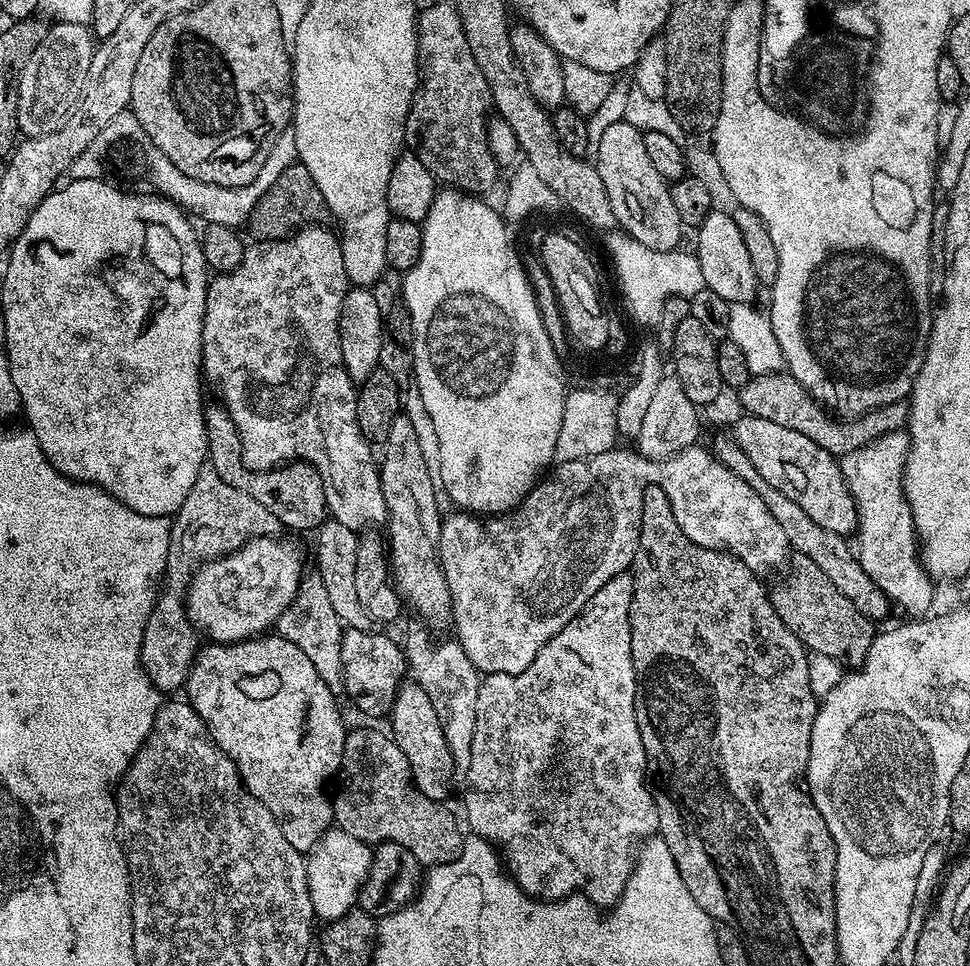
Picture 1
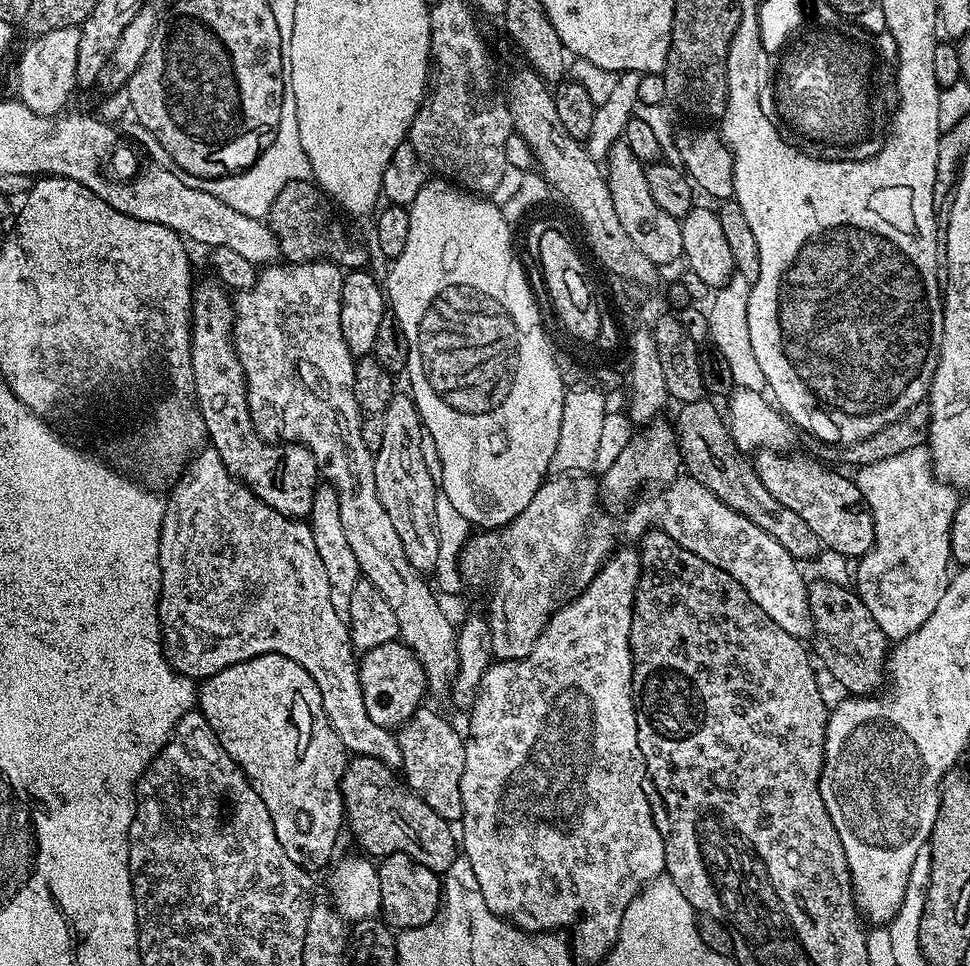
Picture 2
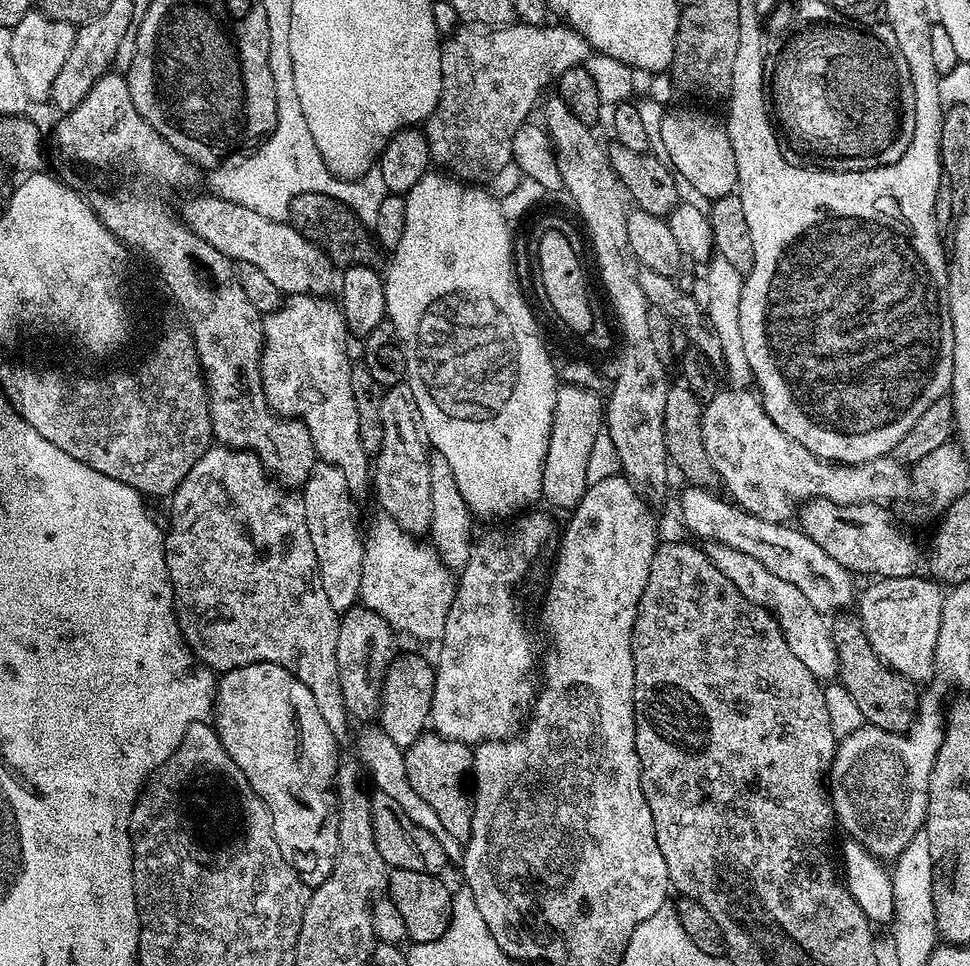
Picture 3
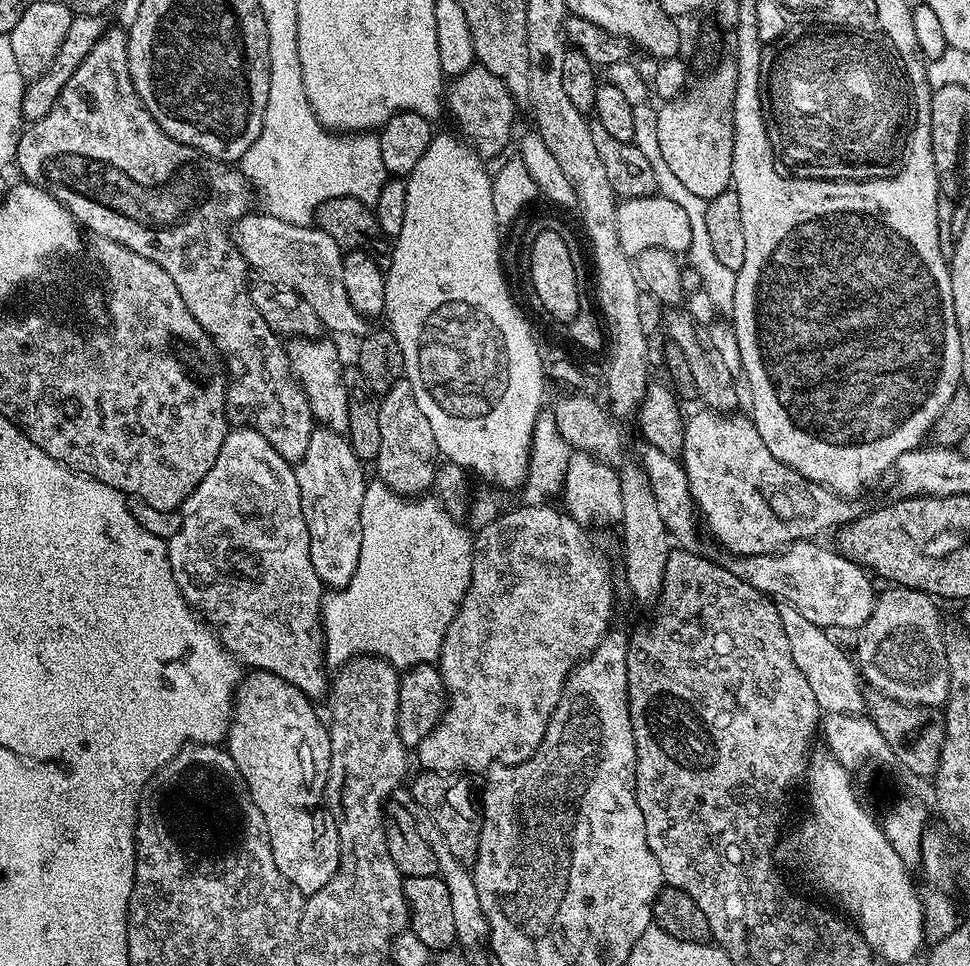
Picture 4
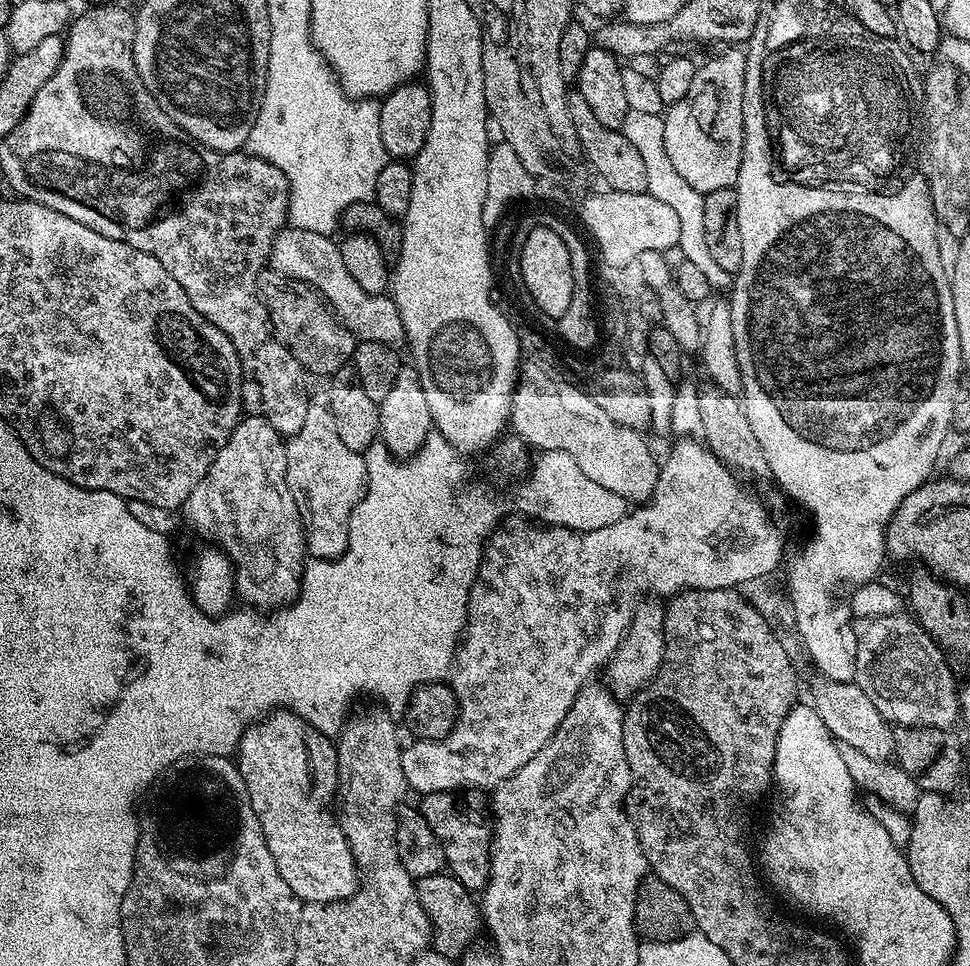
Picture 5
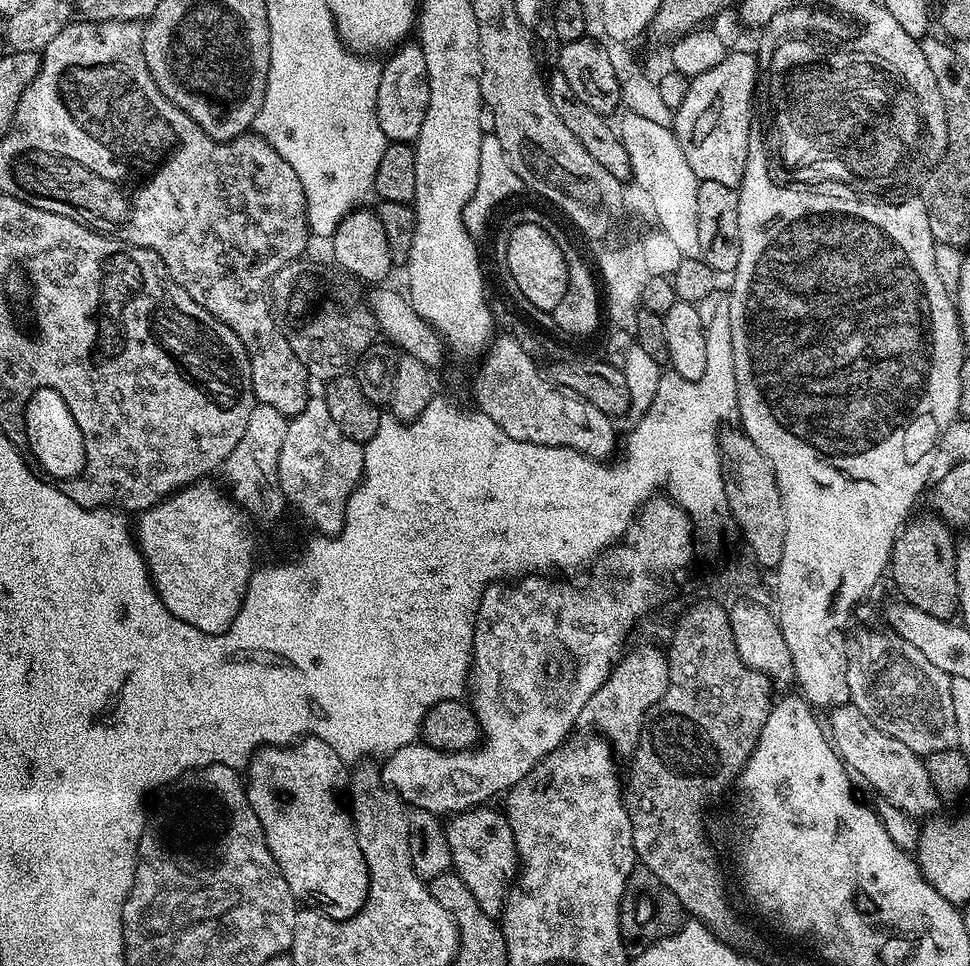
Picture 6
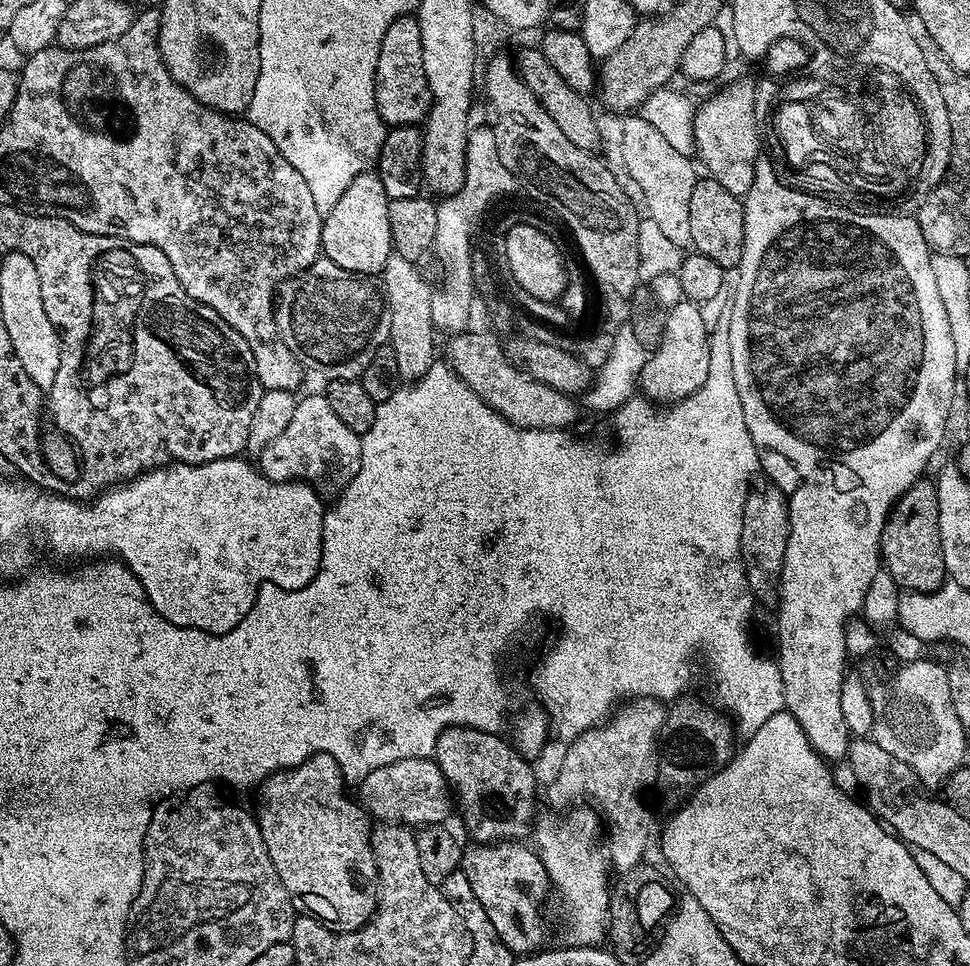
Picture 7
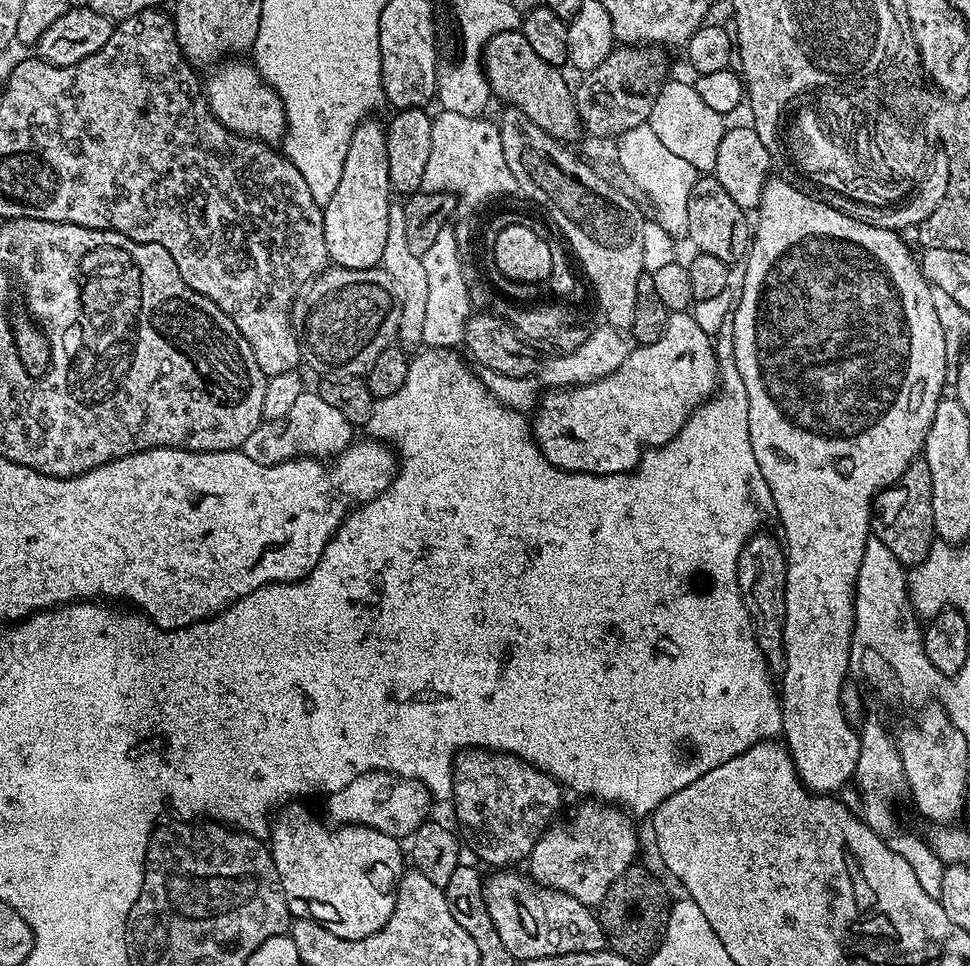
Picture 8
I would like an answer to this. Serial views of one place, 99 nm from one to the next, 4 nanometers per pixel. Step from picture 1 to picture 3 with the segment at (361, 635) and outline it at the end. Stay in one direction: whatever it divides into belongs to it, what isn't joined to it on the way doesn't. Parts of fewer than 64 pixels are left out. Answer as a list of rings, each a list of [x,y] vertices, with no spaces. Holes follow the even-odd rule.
[[[416,652],[397,655],[384,675],[384,685],[380,691],[379,731],[384,732],[402,749],[408,749],[429,727],[434,698],[436,670],[431,659]]]

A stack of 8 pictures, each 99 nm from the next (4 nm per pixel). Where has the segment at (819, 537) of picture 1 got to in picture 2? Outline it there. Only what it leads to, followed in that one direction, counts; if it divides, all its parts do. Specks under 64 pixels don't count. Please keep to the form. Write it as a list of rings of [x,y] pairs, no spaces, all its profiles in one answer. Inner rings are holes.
[[[705,398],[685,404],[674,419],[676,443],[680,445],[680,459],[687,475],[705,484],[719,500],[726,502],[726,506],[750,518],[754,526],[762,526],[766,534],[786,546],[797,562],[814,559],[822,552],[822,545],[814,530],[810,530],[810,526],[802,522],[798,514],[794,514],[794,510],[782,506],[782,502],[778,502],[778,498],[774,498],[774,494],[762,486],[753,461],[736,447],[721,409],[719,412],[711,402],[711,399]]]

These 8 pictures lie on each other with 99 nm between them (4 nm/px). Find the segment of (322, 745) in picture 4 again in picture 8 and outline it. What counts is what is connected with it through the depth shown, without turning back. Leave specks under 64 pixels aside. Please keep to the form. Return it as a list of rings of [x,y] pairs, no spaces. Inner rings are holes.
[[[291,804],[275,813],[270,833],[272,861],[286,894],[289,913],[301,920],[317,920],[330,934],[338,934],[343,940],[361,940],[378,934],[390,922],[390,914],[394,914],[396,888],[406,871],[406,852],[400,849],[401,841],[361,824],[329,826],[323,819],[312,816],[310,809]]]

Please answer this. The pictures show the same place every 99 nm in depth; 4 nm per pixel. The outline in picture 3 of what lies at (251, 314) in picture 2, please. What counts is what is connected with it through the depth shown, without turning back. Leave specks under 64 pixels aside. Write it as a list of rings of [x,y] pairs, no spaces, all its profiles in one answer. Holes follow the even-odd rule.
[[[289,295],[279,308],[264,316],[264,349],[260,352],[260,381],[264,387],[264,400],[277,416],[302,420],[310,430],[310,438],[316,447],[317,457],[328,464],[338,466],[346,474],[346,482],[353,494],[369,491],[370,453],[362,446],[358,434],[358,406],[352,389],[353,361],[348,360],[348,348],[344,336],[349,335],[344,325],[344,314],[335,299],[324,296]]]

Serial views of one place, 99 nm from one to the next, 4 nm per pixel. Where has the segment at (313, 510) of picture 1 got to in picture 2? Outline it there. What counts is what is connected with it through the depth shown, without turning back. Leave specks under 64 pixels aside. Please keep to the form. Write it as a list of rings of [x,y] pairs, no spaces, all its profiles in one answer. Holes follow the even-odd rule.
[[[216,278],[204,280],[195,285],[192,293],[192,349],[190,362],[192,363],[192,384],[194,385],[194,399],[202,414],[202,422],[208,431],[210,447],[222,458],[226,470],[246,485],[257,498],[266,502],[278,514],[289,516],[292,520],[304,520],[314,506],[314,494],[321,479],[320,467],[316,465],[314,454],[305,444],[285,444],[283,442],[269,442],[263,440],[250,418],[248,405],[248,391],[244,385],[244,371],[240,362],[240,355],[232,342],[232,329],[236,322],[236,310],[233,297],[229,289]]]

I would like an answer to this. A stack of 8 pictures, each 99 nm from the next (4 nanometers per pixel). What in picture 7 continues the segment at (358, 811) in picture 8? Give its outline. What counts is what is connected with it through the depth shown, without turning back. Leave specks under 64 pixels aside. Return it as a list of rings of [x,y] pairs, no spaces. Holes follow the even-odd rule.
[[[406,758],[398,762],[390,762],[390,766],[378,766],[378,770],[370,770],[364,779],[359,781],[360,796],[358,800],[366,809],[369,817],[380,822],[399,822],[405,826],[427,826],[444,824],[447,816],[454,812],[454,796],[450,791],[448,779],[436,765],[435,759]]]

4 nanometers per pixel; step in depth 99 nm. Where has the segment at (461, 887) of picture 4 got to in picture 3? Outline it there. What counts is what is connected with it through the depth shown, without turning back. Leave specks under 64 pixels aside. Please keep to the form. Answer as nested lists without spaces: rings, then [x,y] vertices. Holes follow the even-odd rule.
[[[379,730],[362,733],[356,740],[356,748],[360,751],[358,753],[360,762],[367,773],[369,770],[373,782],[376,783],[374,785],[375,791],[386,794],[386,798],[398,802],[398,806],[402,806],[402,810],[406,810],[406,818],[410,818],[412,822],[422,826],[422,830],[430,830],[430,834],[434,834],[434,838],[438,838],[438,842],[444,853],[448,855],[449,861],[459,861],[462,856],[461,841],[455,840],[450,834],[446,834],[446,829],[442,827],[442,822],[438,819],[438,813],[414,791],[414,786],[410,786],[410,782],[406,778],[405,749],[397,746],[394,738],[390,738]]]

